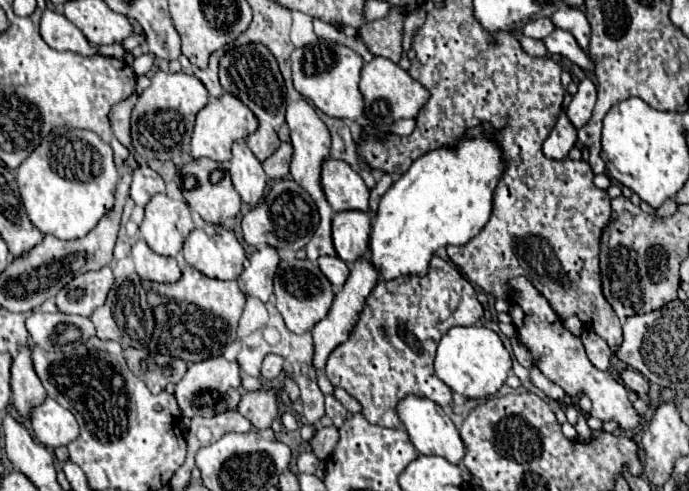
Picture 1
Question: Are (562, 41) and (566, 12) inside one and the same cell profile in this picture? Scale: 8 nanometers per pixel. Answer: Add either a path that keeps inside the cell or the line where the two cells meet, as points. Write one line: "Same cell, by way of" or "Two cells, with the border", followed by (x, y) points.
Two cells, with the border (555, 27), (570, 32), (570, 34), (574, 36), (575, 41), (578, 42), (578, 44), (584, 50), (588, 51)

